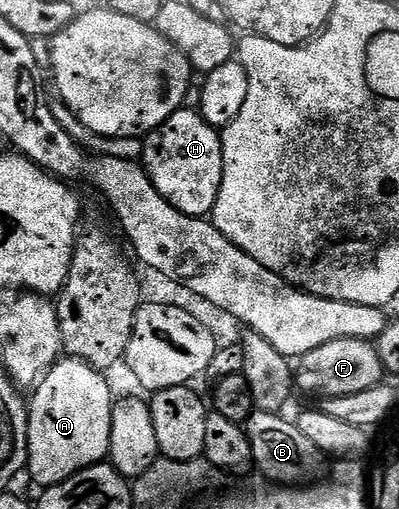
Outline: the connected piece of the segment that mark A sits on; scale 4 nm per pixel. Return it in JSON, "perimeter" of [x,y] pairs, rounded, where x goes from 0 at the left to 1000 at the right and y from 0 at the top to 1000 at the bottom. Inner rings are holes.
{"perimeter":[[[160,699],[103,741],[70,800],[73,931],[100,959],[143,955],[175,935],[271,900],[286,776],[238,719]]]}

